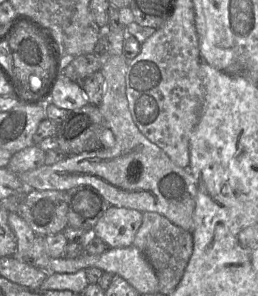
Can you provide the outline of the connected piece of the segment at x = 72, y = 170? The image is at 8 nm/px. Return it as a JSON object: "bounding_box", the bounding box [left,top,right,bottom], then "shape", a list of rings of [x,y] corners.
{"bounding_box":[18,54,197,233],"shape":[[[121,54],[105,58],[99,70],[105,78],[105,90],[98,107],[104,119],[105,130],[111,130],[114,135],[114,145],[96,152],[67,156],[60,162],[23,172],[18,177],[27,189],[68,191],[77,186],[90,186],[112,206],[136,209],[142,213],[157,212],[192,233],[197,199],[194,178],[189,168],[176,165],[159,146],[144,136],[134,123],[126,95],[127,68],[127,59]]]}

